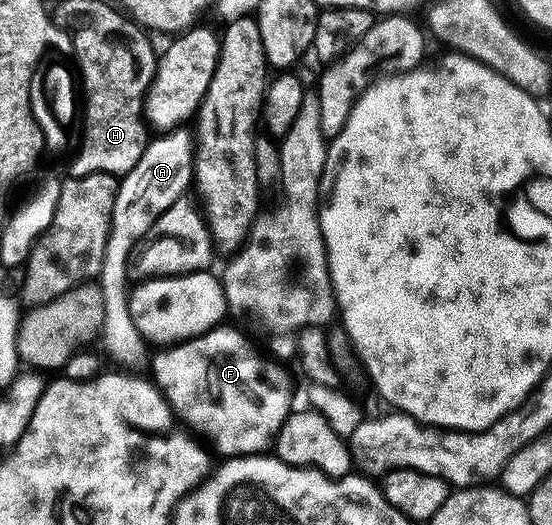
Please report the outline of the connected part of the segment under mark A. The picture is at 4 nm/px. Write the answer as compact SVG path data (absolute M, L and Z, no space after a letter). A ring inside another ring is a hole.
M179 128L163 133L161 136L154 136L147 141L144 152L140 160L126 174L121 175L116 192L116 204L112 208L112 220L110 221L110 235L108 244L104 248L104 260L102 261L102 271L98 273L96 285L102 290L104 304L104 322L100 333L100 343L106 349L106 354L114 362L119 362L119 367L134 368L146 358L147 343L140 336L136 324L130 315L130 303L128 301L128 267L130 265L130 253L134 250L134 245L156 224L158 217L172 204L176 204L183 197L182 194L192 186L194 177L194 143L189 129Z

